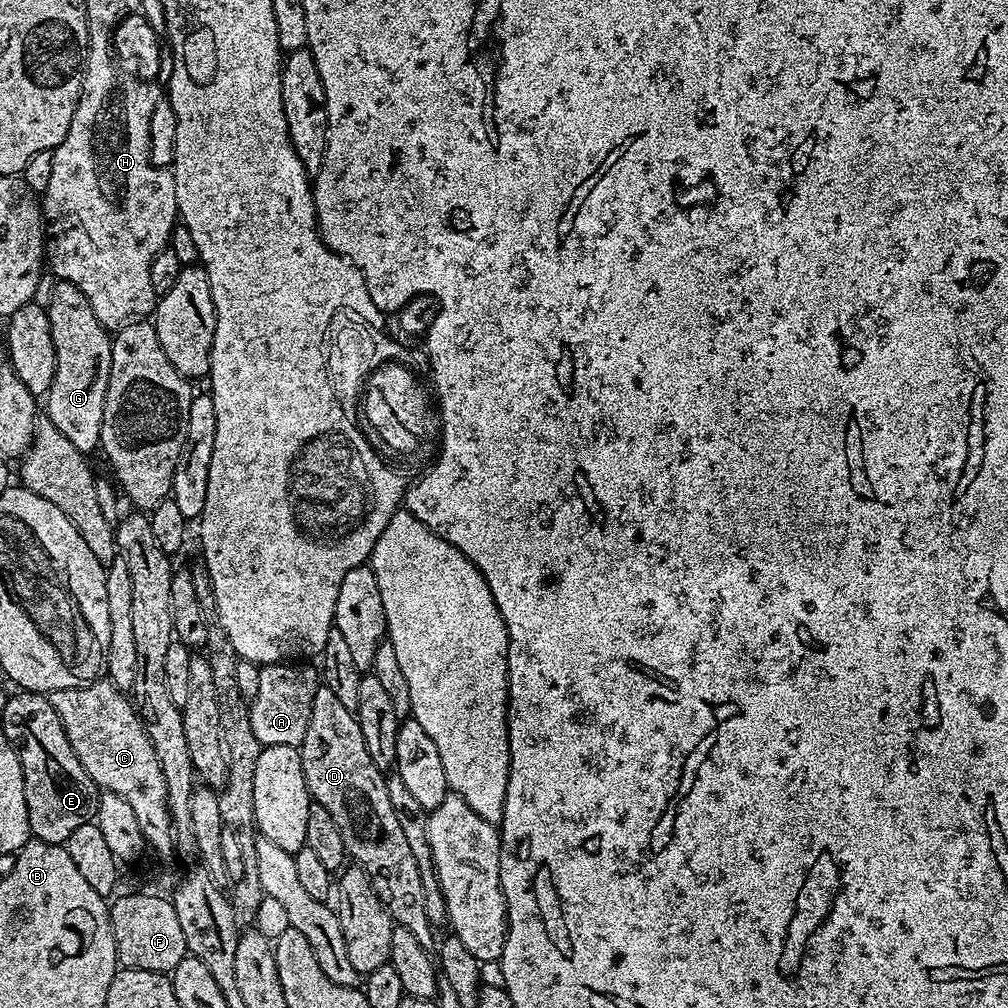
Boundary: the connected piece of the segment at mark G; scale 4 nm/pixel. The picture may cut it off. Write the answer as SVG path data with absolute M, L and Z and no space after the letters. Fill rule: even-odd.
M65 280L53 283L52 293L46 299L50 334L54 338L56 369L48 400L47 420L62 432L80 452L91 454L100 448L102 410L106 406L106 390L110 378L112 336L109 329L98 322L86 294Z

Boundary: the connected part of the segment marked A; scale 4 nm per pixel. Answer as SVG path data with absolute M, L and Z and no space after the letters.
M281 662L261 667L257 696L250 701L248 713L250 726L254 726L254 738L261 746L300 747L306 738L306 726L310 726L310 710L314 706L314 694L322 686L322 676L308 662Z

